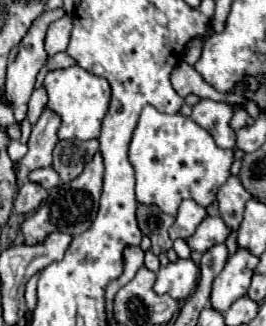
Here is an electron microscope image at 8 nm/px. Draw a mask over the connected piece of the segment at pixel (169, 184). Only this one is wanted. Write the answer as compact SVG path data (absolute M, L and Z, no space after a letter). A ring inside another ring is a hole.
M147 105L133 131L129 161L137 177L137 201L157 205L167 215L177 215L177 207L185 199L193 199L201 207L209 207L217 199L219 187L231 177L235 151L219 149L213 137L189 117L167 115Z

